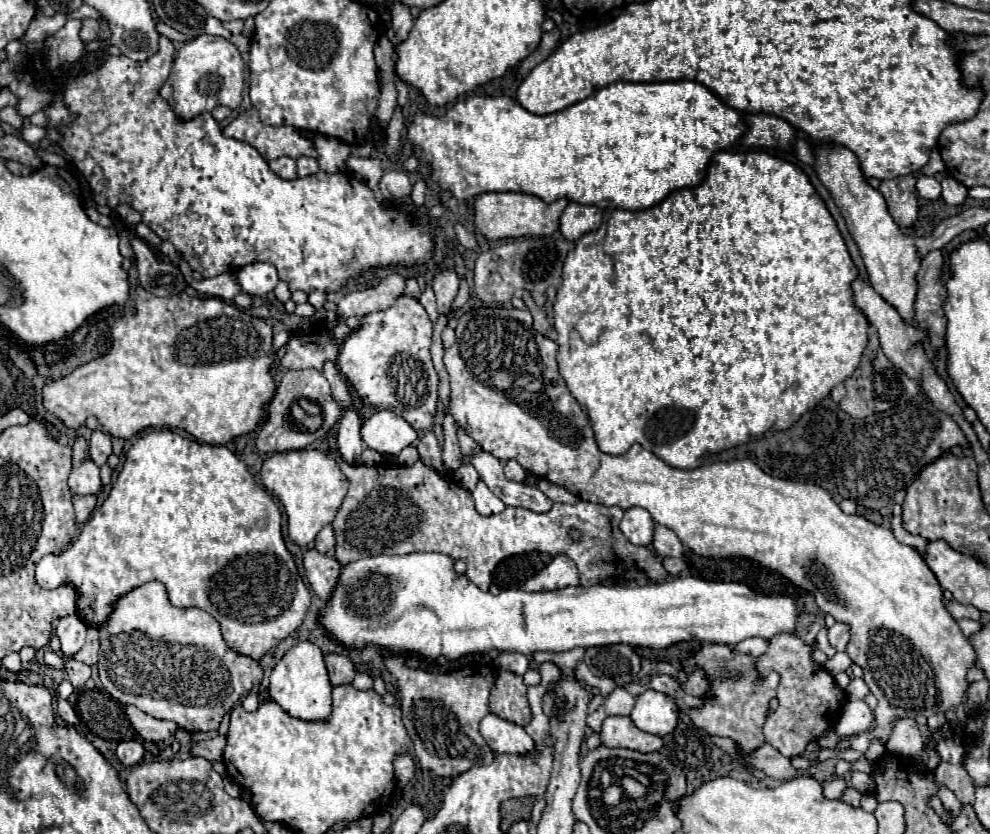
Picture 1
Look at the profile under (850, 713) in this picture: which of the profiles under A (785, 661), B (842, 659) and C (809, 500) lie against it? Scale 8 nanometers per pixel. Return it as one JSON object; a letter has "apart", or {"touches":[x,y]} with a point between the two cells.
{"A":{"touches":[838,712]},"B":"apart","C":{"touches":[865,731]}}

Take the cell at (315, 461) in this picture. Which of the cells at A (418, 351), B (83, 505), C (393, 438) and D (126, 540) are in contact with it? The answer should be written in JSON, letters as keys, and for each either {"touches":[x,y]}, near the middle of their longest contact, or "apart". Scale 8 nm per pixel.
{"A":"apart","B":"apart","C":"apart","D":{"touches":[273,496]}}

